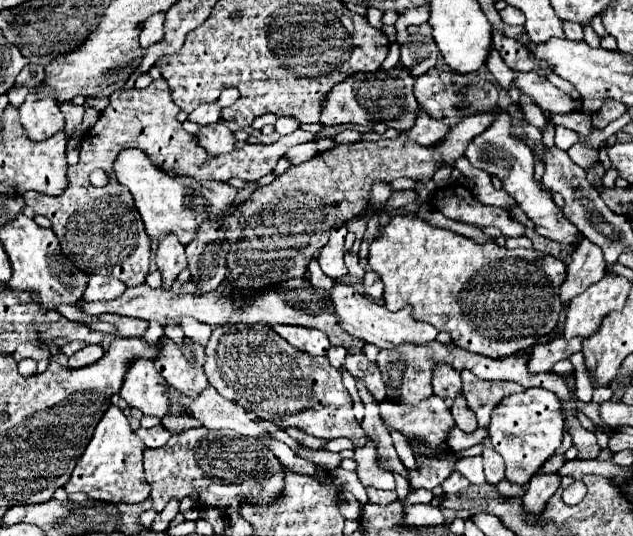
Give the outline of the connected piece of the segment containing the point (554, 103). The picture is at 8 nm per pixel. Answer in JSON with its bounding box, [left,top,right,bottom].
[514,73,582,115]

